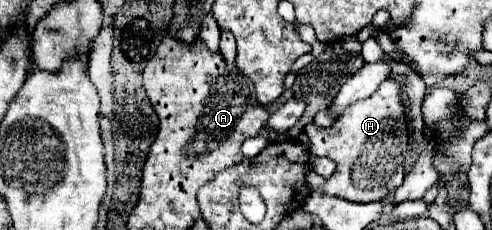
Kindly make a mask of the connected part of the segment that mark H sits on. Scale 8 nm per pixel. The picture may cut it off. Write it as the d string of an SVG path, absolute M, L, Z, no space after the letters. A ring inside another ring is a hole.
M387 79L369 99L349 105L349 109L345 109L333 127L319 127L313 121L311 125L305 125L303 133L311 141L311 153L337 161L337 171L329 179L319 177L317 173L309 173L307 183L313 191L337 195L347 201L371 203L385 199L403 183L409 127L401 93L403 83Z

